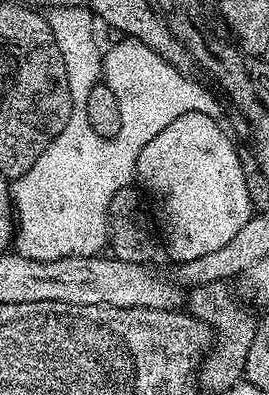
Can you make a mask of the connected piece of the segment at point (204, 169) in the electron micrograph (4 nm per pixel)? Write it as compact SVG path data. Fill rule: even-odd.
M200 110L175 118L171 126L163 126L143 146L137 159L136 179L151 200L153 195L161 211L163 252L173 262L200 258L202 254L211 254L211 250L219 250L249 221L251 207L237 144L229 141L228 134Z

